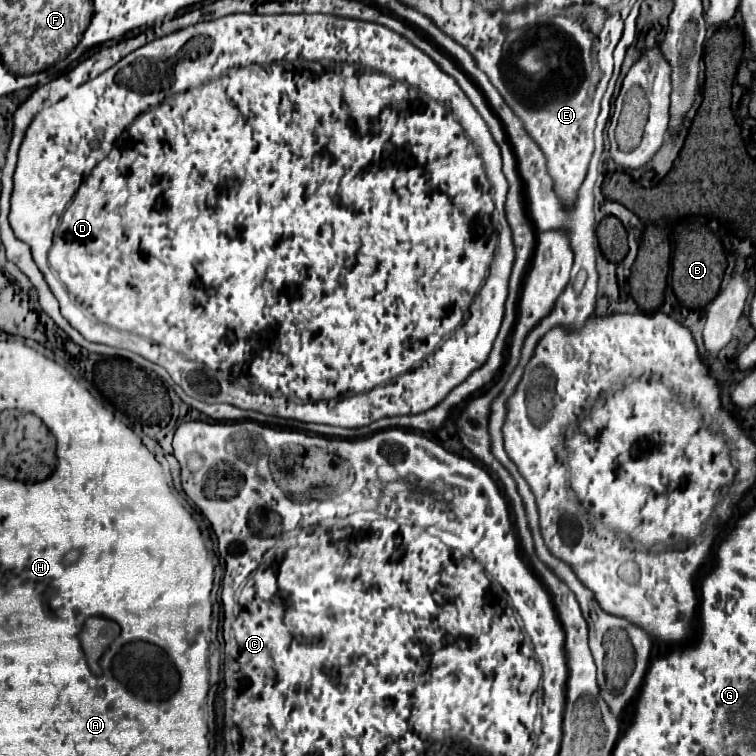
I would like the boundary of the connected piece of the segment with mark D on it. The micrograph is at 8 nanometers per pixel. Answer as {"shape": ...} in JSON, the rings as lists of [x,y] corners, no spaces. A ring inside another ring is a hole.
{"shape":[[[230,14],[230,16],[218,18],[214,22],[202,22],[202,24],[188,26],[184,30],[178,30],[174,34],[156,38],[156,40],[140,46],[138,50],[124,56],[110,70],[102,72],[98,78],[74,88],[66,98],[62,98],[54,106],[38,112],[38,116],[34,116],[32,124],[26,130],[24,140],[20,144],[18,164],[16,164],[16,172],[14,172],[14,190],[12,190],[12,198],[10,198],[12,206],[10,206],[8,220],[10,220],[10,226],[16,234],[16,238],[20,238],[22,242],[26,242],[30,246],[36,266],[44,274],[52,294],[60,302],[62,316],[86,340],[106,344],[106,346],[126,348],[130,352],[144,356],[146,360],[166,368],[168,374],[172,376],[172,380],[178,386],[182,386],[182,390],[188,396],[208,402],[208,404],[226,402],[236,408],[256,410],[262,414],[292,418],[292,420],[300,420],[300,422],[316,422],[316,424],[342,426],[342,428],[360,428],[360,426],[372,424],[374,420],[380,420],[386,416],[404,416],[404,414],[426,412],[426,408],[432,408],[434,404],[438,404],[438,400],[442,400],[442,396],[446,396],[446,392],[456,388],[462,380],[466,380],[466,376],[470,376],[470,372],[474,372],[476,368],[480,368],[486,362],[486,356],[490,354],[492,342],[502,324],[504,302],[506,302],[506,294],[508,294],[508,278],[510,278],[512,262],[514,262],[514,246],[510,240],[510,228],[506,224],[506,216],[502,212],[498,212],[498,208],[494,208],[494,182],[504,184],[504,178],[500,148],[496,146],[494,138],[490,136],[486,122],[480,118],[480,114],[470,104],[466,94],[458,88],[456,80],[450,78],[448,74],[444,74],[430,56],[426,56],[422,50],[418,50],[406,38],[398,36],[396,32],[388,30],[386,26],[362,22],[362,20],[326,16],[326,14],[278,14],[278,16]],[[294,60],[302,60],[302,62],[328,60],[328,62],[348,62],[348,64],[318,64],[318,62],[302,64],[302,62],[294,62]],[[58,220],[60,220],[60,224],[56,230],[56,266],[52,266],[58,275],[54,276],[55,274],[50,271],[50,264],[48,264],[48,252],[53,244],[54,222],[58,222]]]}

